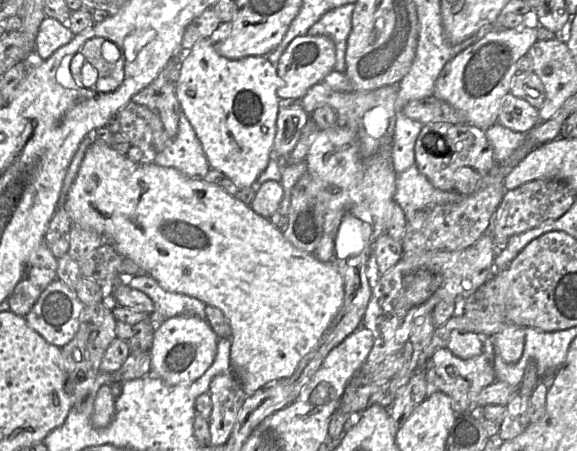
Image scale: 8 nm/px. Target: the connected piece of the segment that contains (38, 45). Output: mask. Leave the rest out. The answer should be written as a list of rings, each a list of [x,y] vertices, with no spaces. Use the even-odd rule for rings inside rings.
[[[46,17],[40,24],[36,39],[34,57],[38,61],[49,58],[60,47],[68,44],[74,34],[67,24]]]

